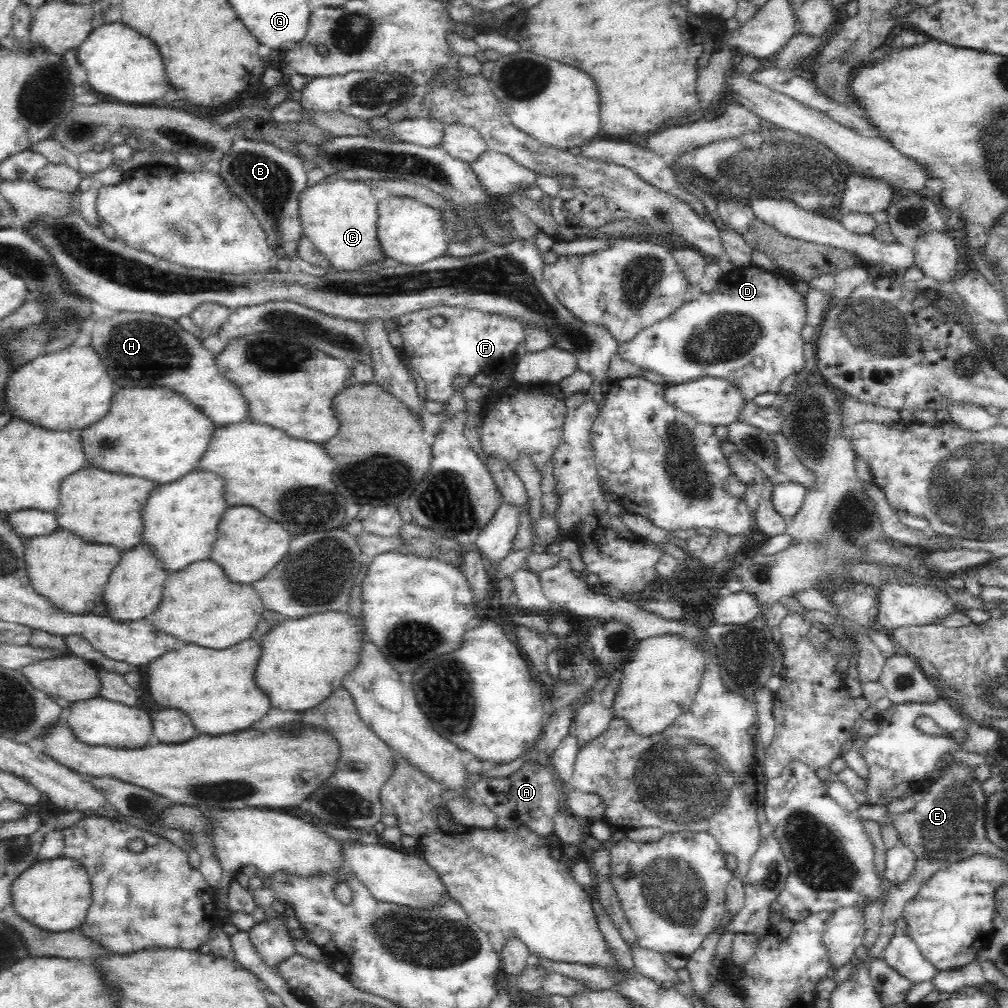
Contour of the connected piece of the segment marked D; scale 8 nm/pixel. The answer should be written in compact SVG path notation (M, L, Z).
M750 263L745 267L739 267L736 270L732 270L721 279L720 284L713 288L710 292L702 291L696 300L685 301L674 314L664 318L648 328L644 328L637 332L632 340L619 343L617 346L617 353L628 362L637 366L641 370L646 372L654 372L664 377L667 384L684 384L700 378L712 376L713 378L720 378L725 382L729 382L731 386L737 388L737 391L741 394L744 401L753 400L758 394L764 394L764 392L778 393L780 385L784 378L792 376L792 374L798 374L804 368L806 364L806 358L804 358L804 342L808 337L812 336L812 330L809 329L806 321L807 316L807 298L802 295L800 289L796 289L794 285L794 277L784 277L776 274L776 271L768 271L762 267Z

